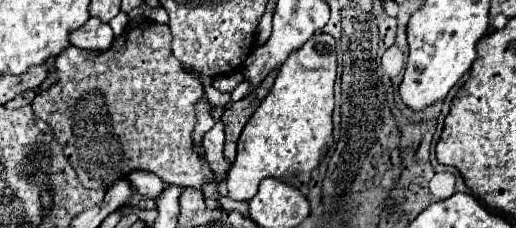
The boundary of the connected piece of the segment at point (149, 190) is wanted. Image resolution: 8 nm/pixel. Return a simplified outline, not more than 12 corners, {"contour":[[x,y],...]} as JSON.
{"contour":[[133,171],[125,179],[139,195],[159,197],[163,181],[149,171]]}

